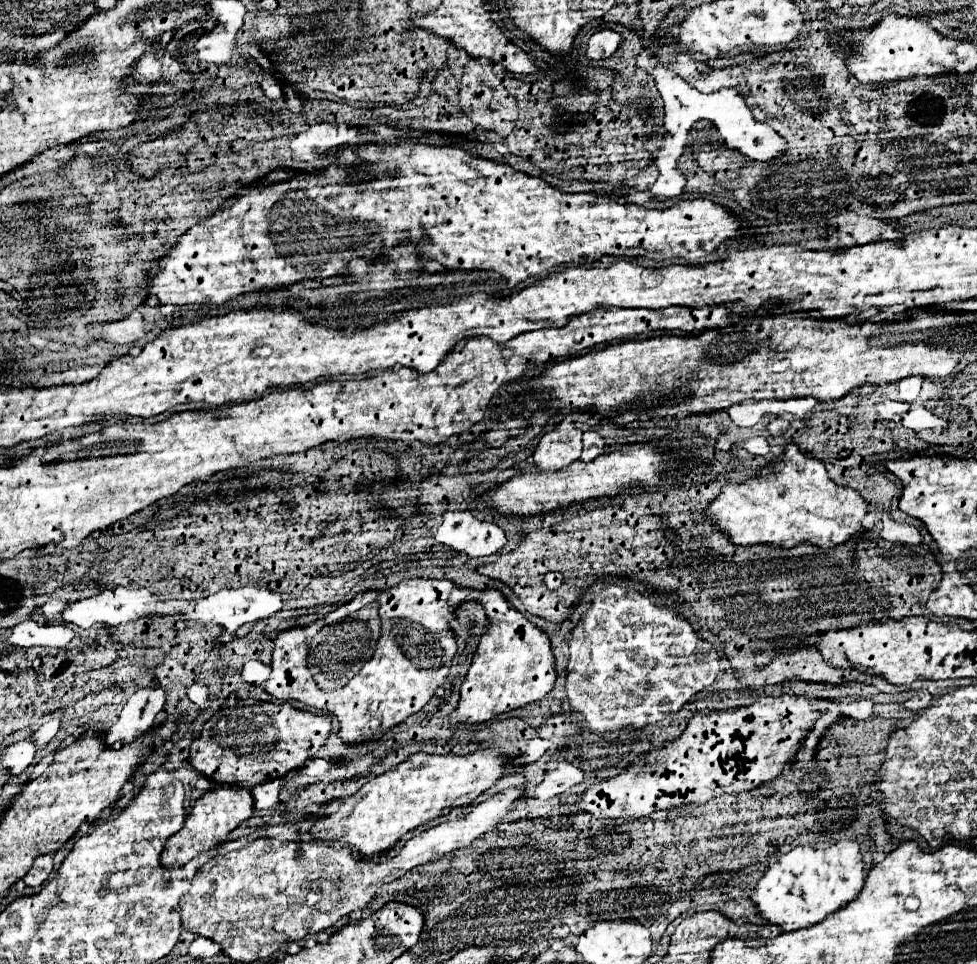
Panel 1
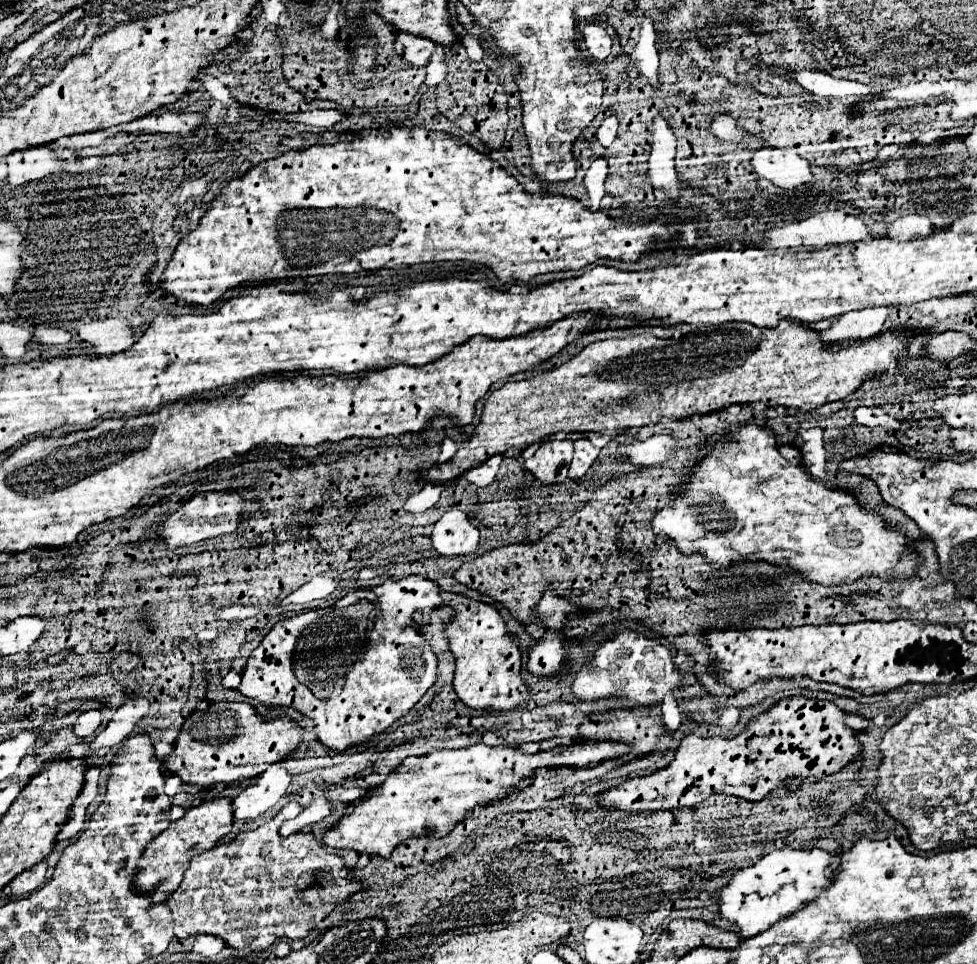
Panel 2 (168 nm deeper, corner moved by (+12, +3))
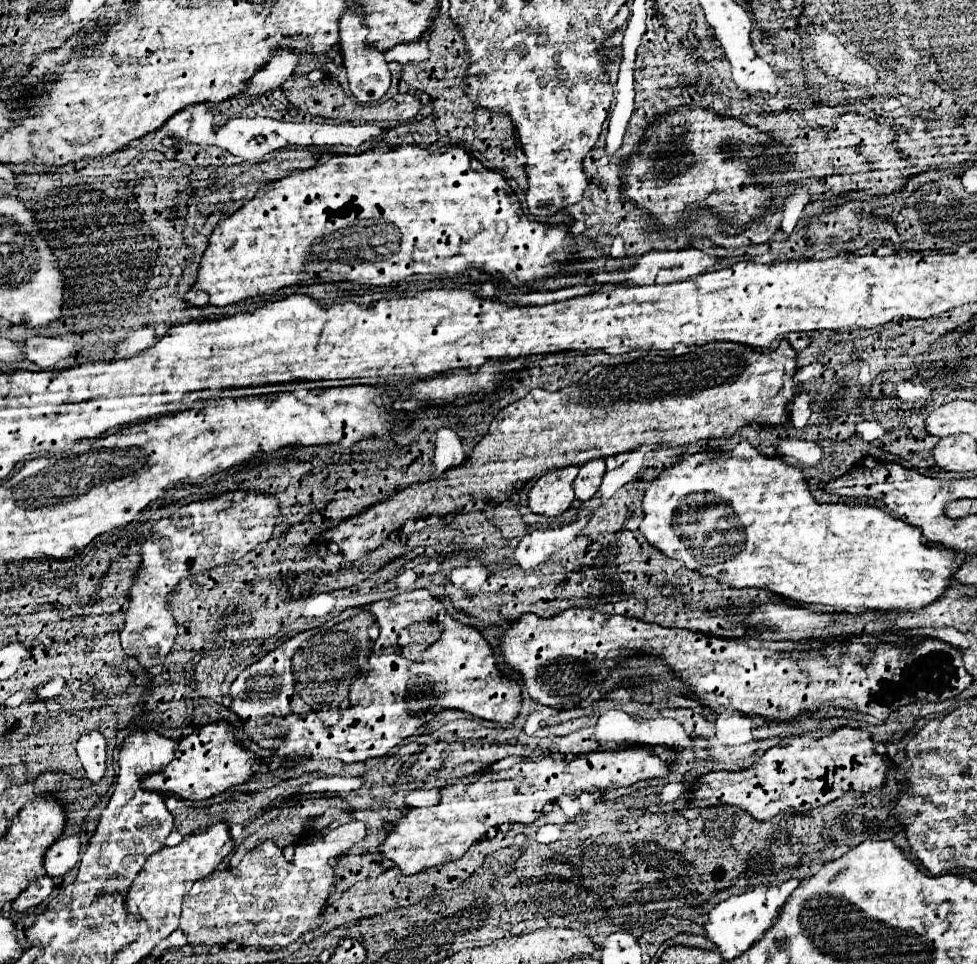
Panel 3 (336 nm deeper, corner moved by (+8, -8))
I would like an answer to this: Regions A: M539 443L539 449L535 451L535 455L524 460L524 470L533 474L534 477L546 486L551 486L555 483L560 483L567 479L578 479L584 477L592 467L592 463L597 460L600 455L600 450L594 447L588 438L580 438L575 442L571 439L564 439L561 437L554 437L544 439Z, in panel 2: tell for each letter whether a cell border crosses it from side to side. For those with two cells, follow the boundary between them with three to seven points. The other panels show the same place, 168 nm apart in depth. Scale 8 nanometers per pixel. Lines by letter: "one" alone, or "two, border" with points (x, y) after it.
A: two, border (574, 442), (573, 453), (567, 469), (568, 476)

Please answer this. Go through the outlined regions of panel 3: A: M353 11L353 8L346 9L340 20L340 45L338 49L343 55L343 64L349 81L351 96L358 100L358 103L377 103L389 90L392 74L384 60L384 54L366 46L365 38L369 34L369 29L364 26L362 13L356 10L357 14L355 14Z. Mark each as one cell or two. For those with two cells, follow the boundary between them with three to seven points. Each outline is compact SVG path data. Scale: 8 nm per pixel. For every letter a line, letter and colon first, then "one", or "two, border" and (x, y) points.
A: one

